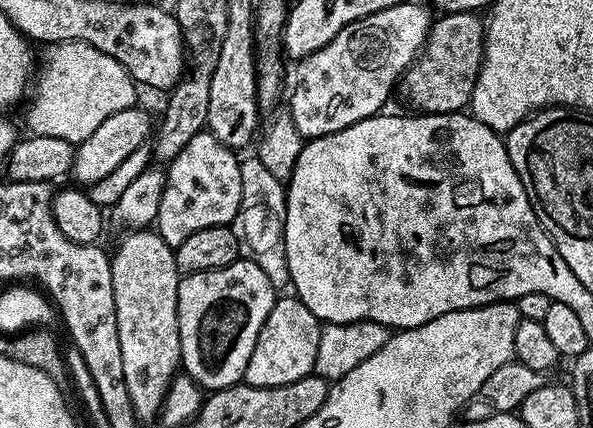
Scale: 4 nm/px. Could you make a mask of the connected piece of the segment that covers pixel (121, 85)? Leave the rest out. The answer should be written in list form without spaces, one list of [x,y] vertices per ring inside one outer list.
[[[58,41],[47,46],[44,62],[39,62],[31,90],[32,102],[28,105],[28,125],[38,137],[66,139],[72,146],[90,139],[94,130],[110,115],[133,108],[137,104],[138,86],[118,63],[98,47],[81,41]]]

